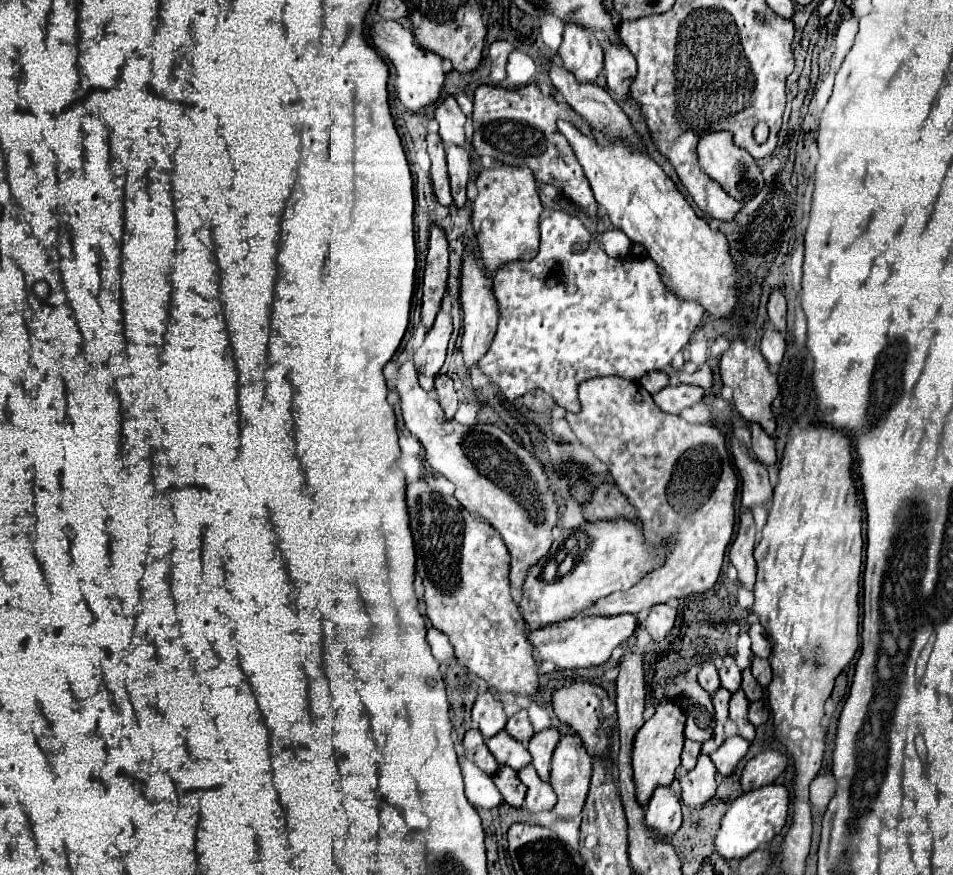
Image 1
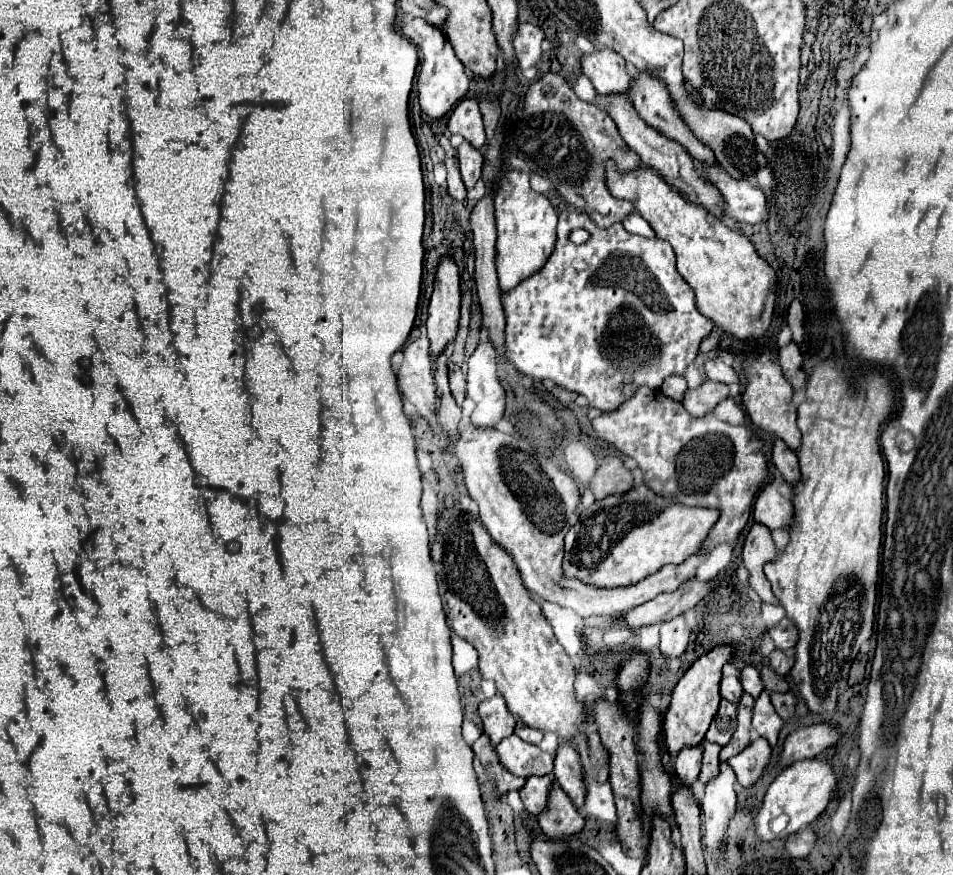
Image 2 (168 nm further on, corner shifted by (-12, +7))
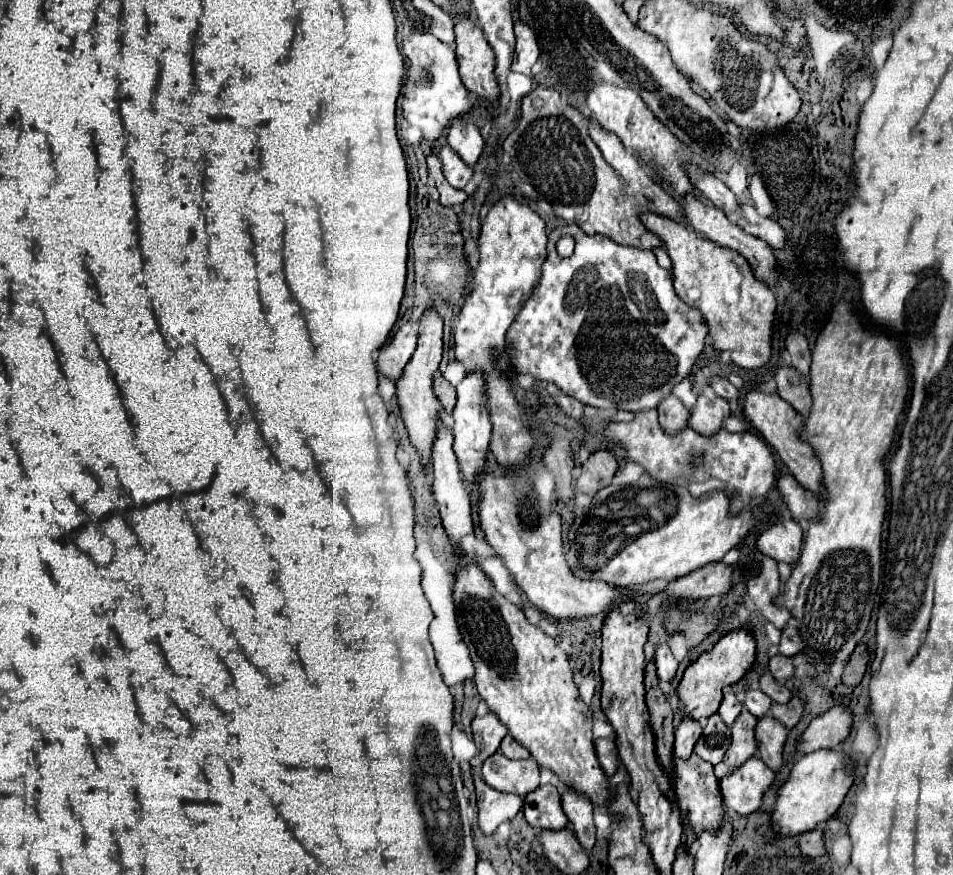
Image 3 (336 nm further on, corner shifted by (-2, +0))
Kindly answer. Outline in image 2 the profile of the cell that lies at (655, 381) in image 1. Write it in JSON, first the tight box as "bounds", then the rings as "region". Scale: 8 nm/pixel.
{"bounds":[661,375,687,401],"region":[[[669,375],[661,385],[661,393],[675,399],[675,401],[681,401],[685,389],[687,389],[687,383],[681,375]]]}

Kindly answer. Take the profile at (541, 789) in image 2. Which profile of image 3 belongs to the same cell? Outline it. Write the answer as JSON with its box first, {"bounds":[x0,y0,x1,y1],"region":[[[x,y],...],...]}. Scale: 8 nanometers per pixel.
{"bounds":[523,786,569,830],"region":[[[539,786],[535,792],[527,794],[523,814],[531,826],[563,830],[569,828],[569,818],[561,808],[561,796],[555,786]]]}

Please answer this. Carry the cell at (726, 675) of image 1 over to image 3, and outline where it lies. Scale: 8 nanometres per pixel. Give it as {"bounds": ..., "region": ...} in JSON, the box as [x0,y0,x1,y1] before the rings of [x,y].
{"bounds":[745,690,771,718],"region":[[[747,690],[747,700],[745,700],[745,708],[755,716],[755,718],[763,718],[769,714],[771,708],[771,698],[767,698],[761,690]]]}

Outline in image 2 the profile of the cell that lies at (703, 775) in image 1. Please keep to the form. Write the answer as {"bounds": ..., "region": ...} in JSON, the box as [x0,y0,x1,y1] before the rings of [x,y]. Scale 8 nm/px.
{"bounds":[701,761,735,857],"region":[[[721,761],[717,777],[705,785],[705,797],[701,799],[701,813],[705,819],[705,845],[707,851],[717,857],[719,845],[725,839],[725,827],[735,813],[735,777],[729,763]]]}

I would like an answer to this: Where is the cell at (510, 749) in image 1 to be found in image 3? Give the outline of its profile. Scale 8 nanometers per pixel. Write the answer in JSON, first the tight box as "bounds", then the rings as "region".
{"bounds":[483,752,539,798],"region":[[[495,752],[483,762],[483,780],[507,794],[525,798],[529,792],[539,788],[539,766],[535,760],[509,760],[501,752]]]}

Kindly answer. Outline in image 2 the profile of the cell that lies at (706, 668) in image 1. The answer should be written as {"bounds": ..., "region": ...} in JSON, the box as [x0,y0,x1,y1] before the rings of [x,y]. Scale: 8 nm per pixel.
{"bounds":[721,675,743,703],"region":[[[723,675],[723,679],[721,679],[721,695],[725,699],[729,699],[731,703],[737,703],[741,693],[743,693],[743,687],[741,687],[739,679],[735,675]]]}

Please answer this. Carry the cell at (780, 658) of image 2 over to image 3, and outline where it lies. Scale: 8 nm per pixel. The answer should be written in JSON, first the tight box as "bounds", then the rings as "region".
{"bounds":[769,654,795,680],"region":[[[777,654],[769,660],[769,672],[775,676],[775,680],[787,680],[793,676],[795,666],[793,666],[793,658]]]}

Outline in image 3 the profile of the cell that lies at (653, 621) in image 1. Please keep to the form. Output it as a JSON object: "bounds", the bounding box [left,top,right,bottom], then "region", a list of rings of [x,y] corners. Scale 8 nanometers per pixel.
{"bounds":[655,644,679,682],"region":[[[659,644],[655,650],[655,664],[657,664],[657,676],[665,682],[671,682],[675,678],[677,666],[679,662],[675,660],[675,656],[671,654],[667,644]]]}

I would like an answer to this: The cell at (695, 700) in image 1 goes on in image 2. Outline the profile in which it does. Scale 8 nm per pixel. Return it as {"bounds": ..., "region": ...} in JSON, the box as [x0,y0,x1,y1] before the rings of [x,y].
{"bounds":[705,699,737,745],"region":[[[721,699],[719,703],[719,711],[715,715],[717,719],[717,725],[711,725],[705,739],[709,743],[717,743],[717,745],[725,745],[729,743],[733,731],[735,731],[735,721],[737,721],[737,705],[733,705],[731,701],[725,701]]]}

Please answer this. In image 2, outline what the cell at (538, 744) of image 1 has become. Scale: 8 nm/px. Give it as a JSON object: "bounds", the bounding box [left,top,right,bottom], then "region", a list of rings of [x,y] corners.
{"bounds":[553,743,585,807],"region":[[[561,743],[555,755],[555,769],[553,775],[557,783],[563,787],[563,791],[571,797],[571,801],[581,807],[585,799],[585,785],[583,785],[583,773],[581,773],[581,761],[579,753],[571,743]]]}

